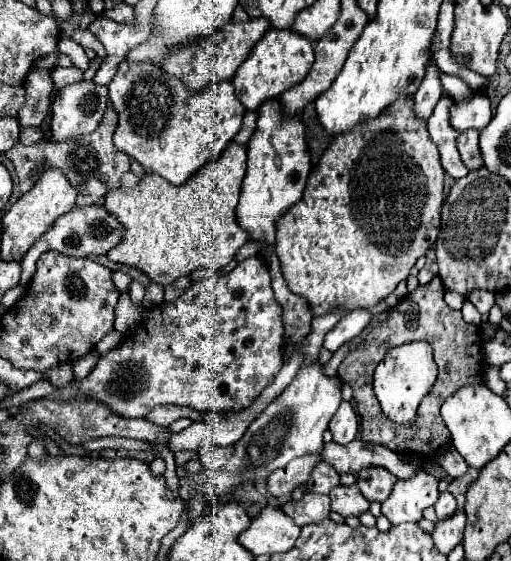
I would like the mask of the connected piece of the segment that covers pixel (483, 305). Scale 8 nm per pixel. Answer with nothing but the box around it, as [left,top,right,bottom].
[469,290,495,314]

